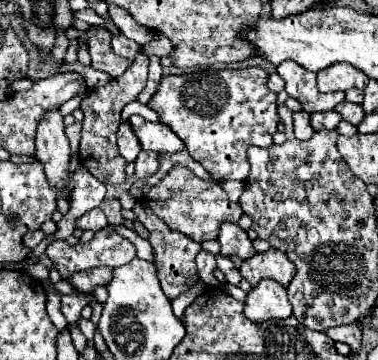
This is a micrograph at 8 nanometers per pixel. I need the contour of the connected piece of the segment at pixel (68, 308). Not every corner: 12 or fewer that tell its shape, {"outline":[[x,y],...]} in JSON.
{"outline":[[92,293],[62,295],[62,313],[76,323]]}

